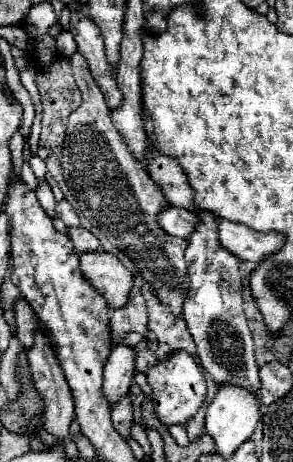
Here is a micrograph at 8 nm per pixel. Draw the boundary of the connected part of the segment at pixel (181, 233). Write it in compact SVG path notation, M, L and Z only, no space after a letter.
M165 206L157 218L157 224L163 226L167 234L177 238L189 238L191 230L195 230L195 222L197 222L195 214L175 206Z

